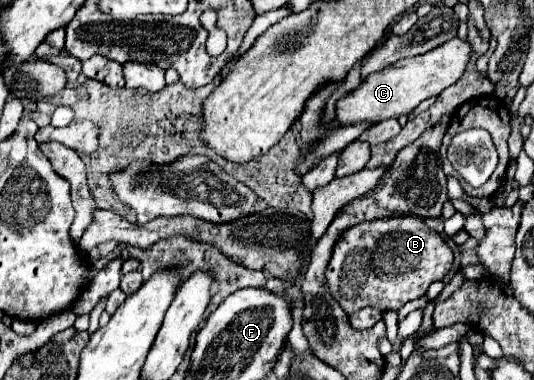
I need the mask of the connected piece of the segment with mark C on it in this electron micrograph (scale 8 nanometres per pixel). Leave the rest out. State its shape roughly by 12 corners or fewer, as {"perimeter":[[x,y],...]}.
{"perimeter":[[453,38],[373,72],[337,100],[339,124],[409,114],[457,82],[471,56]]}

